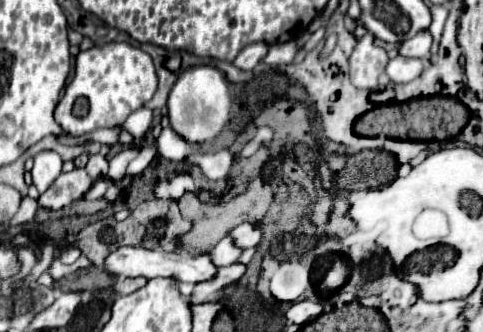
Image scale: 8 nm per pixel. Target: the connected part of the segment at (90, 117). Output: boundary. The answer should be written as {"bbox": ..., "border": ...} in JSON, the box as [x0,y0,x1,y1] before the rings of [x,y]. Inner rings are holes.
{"bbox":[55,42,157,138],"border":[[[107,42],[93,46],[85,52],[79,52],[75,62],[75,76],[67,84],[63,98],[55,108],[55,122],[73,138],[89,134],[97,128],[111,128],[125,122],[125,118],[147,104],[157,90],[157,72],[151,56],[141,48],[135,48],[127,42]],[[79,96],[89,100],[89,114],[77,118],[71,114],[71,108]]]}

